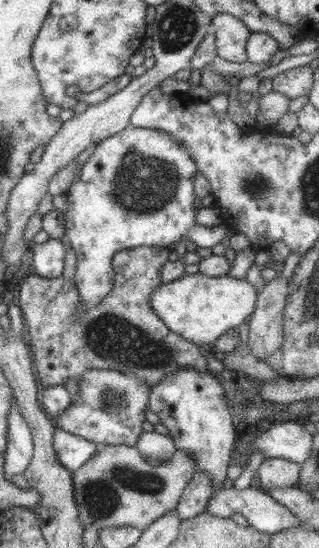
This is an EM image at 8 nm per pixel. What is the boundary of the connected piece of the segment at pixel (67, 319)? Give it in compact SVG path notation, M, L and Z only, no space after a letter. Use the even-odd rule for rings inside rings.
M134 246L114 253L111 259L115 283L110 293L98 306L90 308L88 313L78 316L74 322L74 311L79 304L73 281L64 277L45 279L30 275L18 289L18 305L28 334L28 348L32 357L34 374L40 388L62 385L66 379L78 379L81 373L89 369L115 369L116 371L136 376L152 387L161 377L175 369L194 368L209 372L206 358L202 356L202 347L182 339L170 332L164 322L149 306L149 297L153 289L161 285L161 269L166 263L169 249L162 246Z

